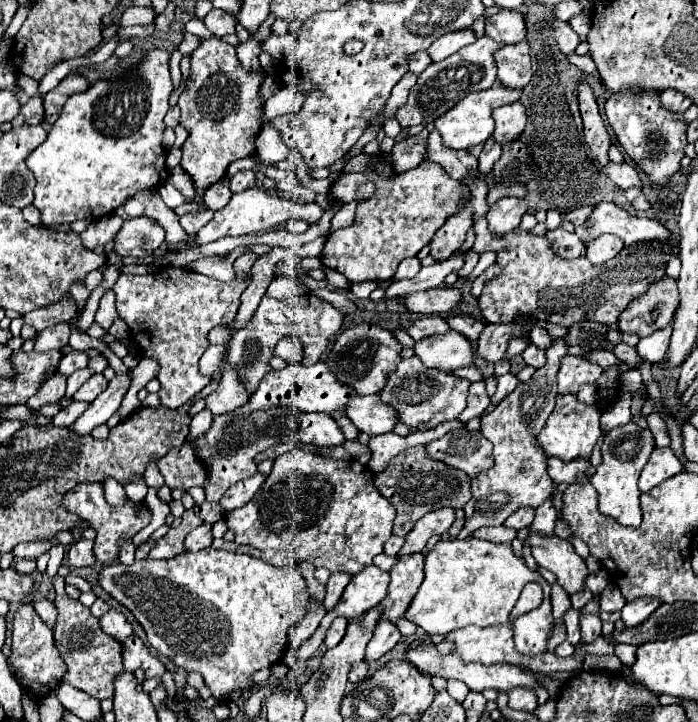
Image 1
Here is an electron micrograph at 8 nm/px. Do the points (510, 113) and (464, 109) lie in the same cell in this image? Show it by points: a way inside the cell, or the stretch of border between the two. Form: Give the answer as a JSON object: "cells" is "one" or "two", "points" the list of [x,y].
{"cells":"two","points":[[492,137],[494,132],[494,118],[492,115],[493,110],[495,110],[495,108],[498,108],[499,106],[504,106],[505,104],[519,101]]}

